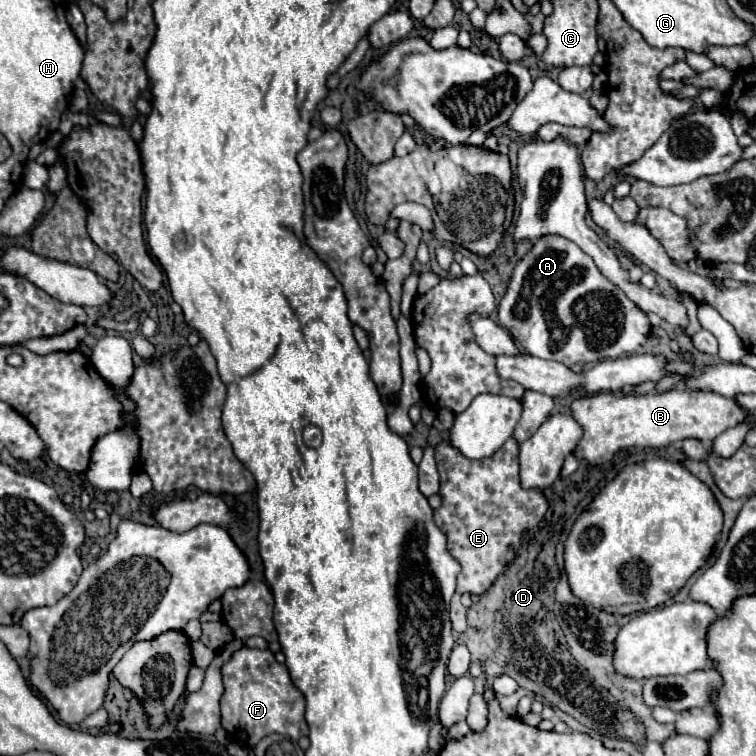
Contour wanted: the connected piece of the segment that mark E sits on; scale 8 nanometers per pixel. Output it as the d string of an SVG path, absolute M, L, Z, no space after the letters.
M508 438L494 456L484 460L464 458L454 446L444 442L436 446L436 462L442 506L434 510L434 522L446 534L448 550L462 566L456 592L480 596L504 572L508 562L514 560L522 534L538 526L548 510L548 502L542 492L522 490L518 478L518 442L514 438Z

